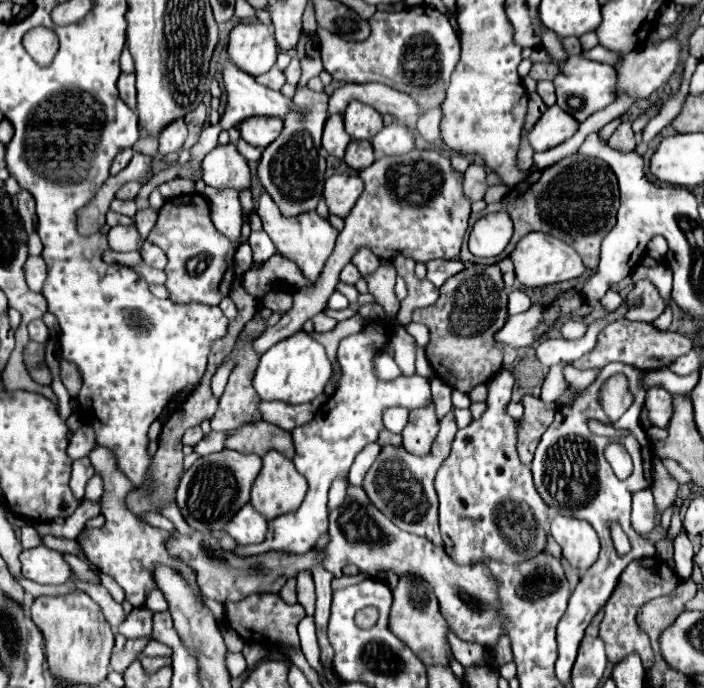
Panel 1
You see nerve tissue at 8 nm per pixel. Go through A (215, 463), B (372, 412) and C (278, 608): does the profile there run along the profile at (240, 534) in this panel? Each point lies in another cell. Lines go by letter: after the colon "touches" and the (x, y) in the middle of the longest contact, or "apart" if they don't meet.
A: touches (234, 514)
B: touches (258, 542)
C: apart

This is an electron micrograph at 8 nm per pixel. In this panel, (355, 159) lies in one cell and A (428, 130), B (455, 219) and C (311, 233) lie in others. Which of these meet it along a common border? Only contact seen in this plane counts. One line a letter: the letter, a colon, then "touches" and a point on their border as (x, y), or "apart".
A: apart
B: touches (367, 166)
C: apart

